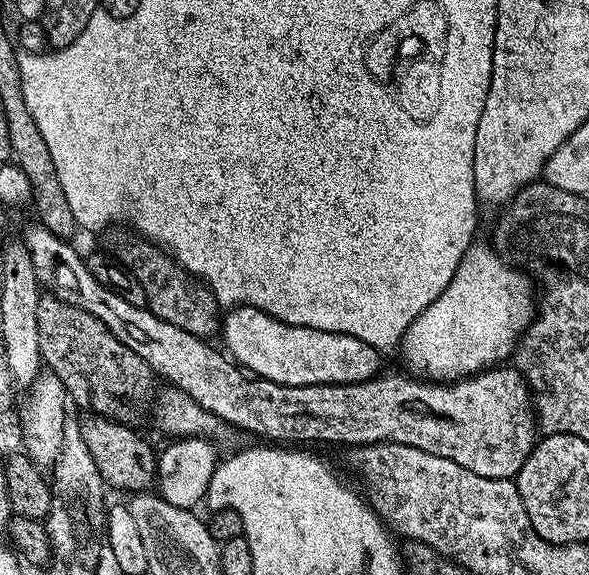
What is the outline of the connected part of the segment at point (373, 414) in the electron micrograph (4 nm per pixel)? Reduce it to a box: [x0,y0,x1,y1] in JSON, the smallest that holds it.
[24,224,536,479]

